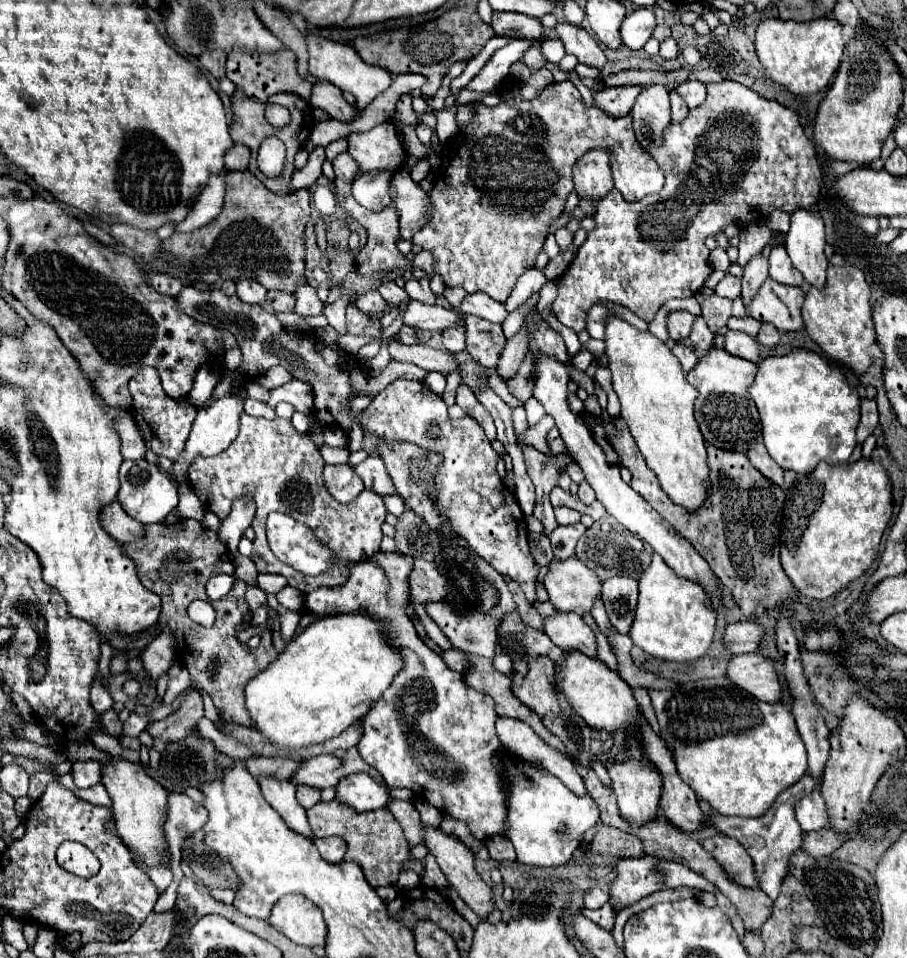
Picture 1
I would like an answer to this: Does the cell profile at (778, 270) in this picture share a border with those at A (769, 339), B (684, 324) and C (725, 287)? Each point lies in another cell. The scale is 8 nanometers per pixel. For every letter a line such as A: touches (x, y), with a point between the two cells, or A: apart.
A: apart
B: apart
C: apart

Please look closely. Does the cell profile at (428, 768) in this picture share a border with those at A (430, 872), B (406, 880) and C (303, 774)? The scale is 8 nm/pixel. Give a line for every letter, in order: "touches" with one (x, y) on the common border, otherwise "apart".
A: apart
B: apart
C: touches (369, 764)

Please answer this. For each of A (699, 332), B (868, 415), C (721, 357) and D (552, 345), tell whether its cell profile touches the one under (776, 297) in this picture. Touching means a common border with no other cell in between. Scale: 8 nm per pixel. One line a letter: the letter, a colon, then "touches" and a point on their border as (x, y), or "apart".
A: apart
B: apart
C: apart
D: apart

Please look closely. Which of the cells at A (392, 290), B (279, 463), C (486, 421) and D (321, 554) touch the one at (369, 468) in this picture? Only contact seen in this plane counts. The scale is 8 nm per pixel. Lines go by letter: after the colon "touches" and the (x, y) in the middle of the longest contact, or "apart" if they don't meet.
A: apart
B: touches (373, 491)
C: apart
D: apart

